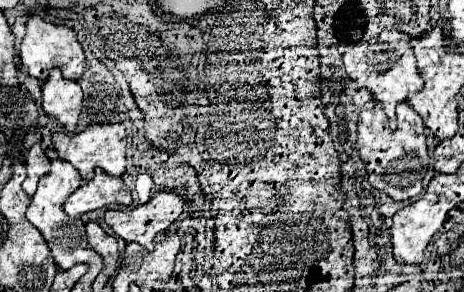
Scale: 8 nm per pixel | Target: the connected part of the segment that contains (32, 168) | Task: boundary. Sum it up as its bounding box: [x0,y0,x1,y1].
[23,144,49,196]

